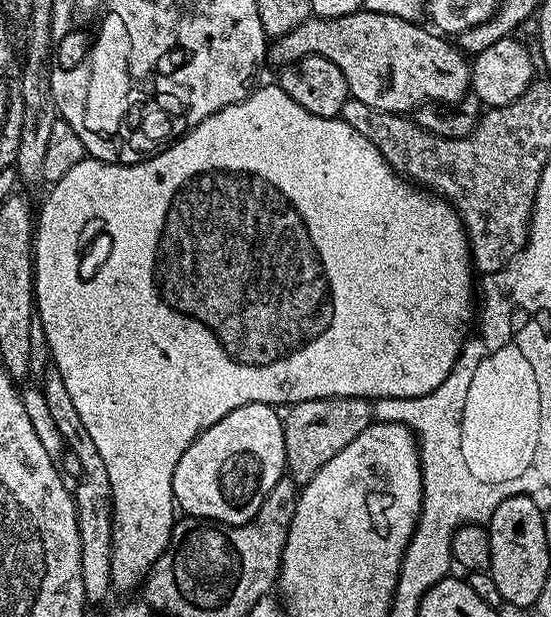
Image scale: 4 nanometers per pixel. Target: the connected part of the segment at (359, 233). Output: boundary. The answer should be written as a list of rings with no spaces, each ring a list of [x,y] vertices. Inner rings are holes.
[[[281,85],[274,87],[262,87],[251,91],[250,96],[236,105],[228,105],[212,117],[200,121],[190,131],[187,131],[181,139],[175,139],[165,149],[143,158],[141,161],[131,162],[129,165],[119,165],[118,163],[105,163],[99,159],[84,158],[75,165],[69,173],[64,173],[60,181],[49,188],[50,196],[46,199],[46,204],[36,215],[36,234],[34,236],[34,301],[36,304],[36,319],[40,324],[40,335],[46,338],[46,347],[50,350],[52,366],[58,370],[60,377],[64,377],[64,385],[68,385],[68,394],[72,396],[72,401],[80,412],[80,421],[88,428],[88,434],[92,437],[100,457],[104,460],[104,466],[108,468],[108,481],[111,482],[110,506],[113,512],[113,531],[111,533],[111,577],[110,582],[115,588],[122,591],[130,591],[139,586],[145,580],[146,574],[151,567],[157,563],[158,558],[164,553],[164,549],[170,544],[170,530],[174,528],[176,522],[176,504],[174,501],[174,486],[172,477],[176,473],[176,465],[180,457],[192,445],[192,441],[198,439],[200,433],[204,433],[220,417],[228,417],[232,409],[240,409],[249,403],[269,403],[279,405],[293,405],[300,401],[312,401],[313,399],[327,399],[328,397],[360,397],[361,399],[411,399],[412,397],[424,397],[432,393],[440,385],[444,385],[444,377],[452,373],[456,361],[460,357],[462,347],[466,344],[468,336],[472,331],[472,324],[476,319],[476,295],[474,299],[474,275],[475,268],[472,266],[470,258],[470,238],[466,235],[466,229],[462,225],[462,219],[458,215],[458,210],[441,195],[434,194],[429,189],[423,189],[415,185],[411,180],[401,176],[390,162],[364,137],[364,133],[356,133],[352,125],[348,125],[342,118],[325,119],[316,117],[308,113],[308,109],[300,109],[288,93],[284,93]],[[86,243],[94,243],[94,251],[98,255],[106,254],[102,263],[94,263],[90,267],[90,279],[82,276],[82,262],[86,259]]]

